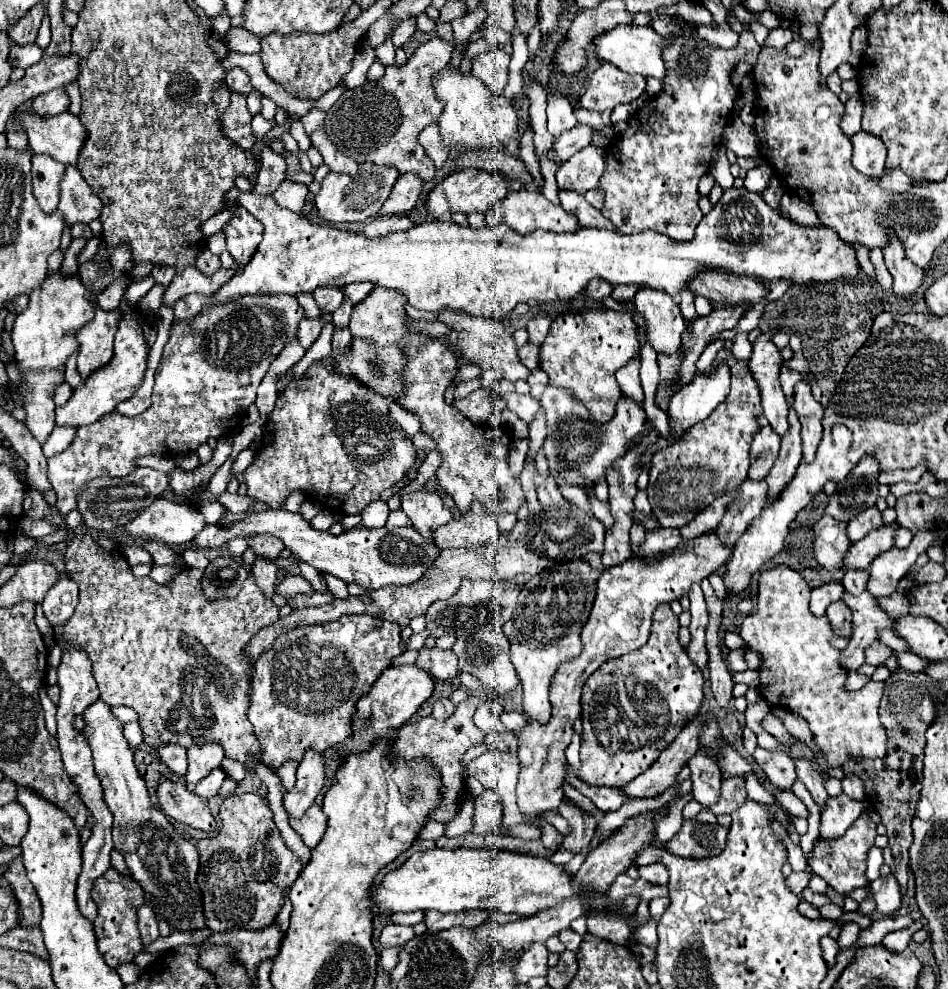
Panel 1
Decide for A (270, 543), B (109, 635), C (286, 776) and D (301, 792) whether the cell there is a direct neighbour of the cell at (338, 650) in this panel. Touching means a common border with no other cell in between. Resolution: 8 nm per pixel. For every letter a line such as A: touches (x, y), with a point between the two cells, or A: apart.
A: apart
B: touches (249, 720)
C: touches (285, 762)
D: touches (307, 750)

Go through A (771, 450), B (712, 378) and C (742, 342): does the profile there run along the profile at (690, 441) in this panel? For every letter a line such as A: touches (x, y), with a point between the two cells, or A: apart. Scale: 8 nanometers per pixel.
A: touches (748, 452)
B: touches (717, 406)
C: touches (737, 358)

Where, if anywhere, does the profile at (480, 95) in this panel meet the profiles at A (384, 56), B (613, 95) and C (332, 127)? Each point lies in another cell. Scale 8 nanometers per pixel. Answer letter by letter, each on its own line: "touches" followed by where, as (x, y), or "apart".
A: apart
B: apart
C: touches (437, 95)

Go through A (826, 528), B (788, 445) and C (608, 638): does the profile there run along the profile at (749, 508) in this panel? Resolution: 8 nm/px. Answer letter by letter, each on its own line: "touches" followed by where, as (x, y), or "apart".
A: apart
B: touches (767, 490)
C: touches (721, 540)

